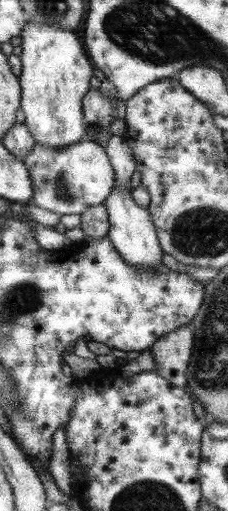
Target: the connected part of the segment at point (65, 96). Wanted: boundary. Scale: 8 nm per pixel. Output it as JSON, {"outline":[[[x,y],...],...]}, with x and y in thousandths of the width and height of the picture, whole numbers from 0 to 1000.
{"outline":[[[127,41],[96,53],[92,63],[92,119],[96,137],[83,159],[96,160],[96,215],[105,217],[114,237],[110,245],[136,258],[158,278],[263,290],[325,282],[355,274],[373,260],[364,245],[364,223],[373,215],[360,207],[364,188],[390,180],[404,170],[395,159],[408,155],[408,131],[390,123],[390,112],[364,96],[368,84],[346,80],[329,61],[263,55],[259,51],[167,47]]]}

